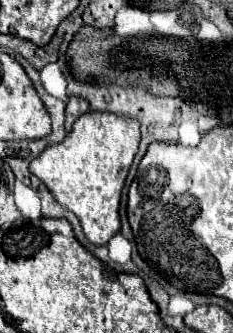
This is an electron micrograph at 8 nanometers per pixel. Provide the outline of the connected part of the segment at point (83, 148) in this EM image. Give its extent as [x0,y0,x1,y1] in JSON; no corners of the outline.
[30,111,140,245]

